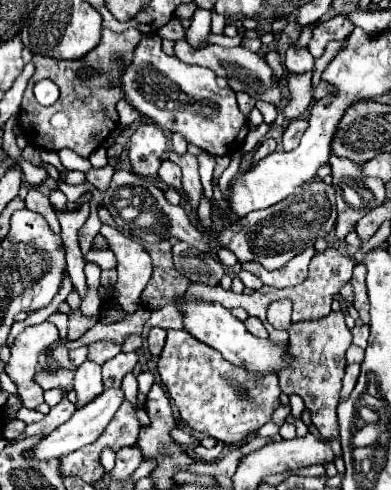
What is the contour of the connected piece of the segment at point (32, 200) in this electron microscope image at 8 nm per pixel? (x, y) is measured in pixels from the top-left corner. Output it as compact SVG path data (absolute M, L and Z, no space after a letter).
M29 190L27 198L25 198L25 206L33 212L43 214L43 218L48 222L51 230L56 234L60 233L60 224L55 216L55 210L53 210L53 206L45 194L41 194L37 190Z

